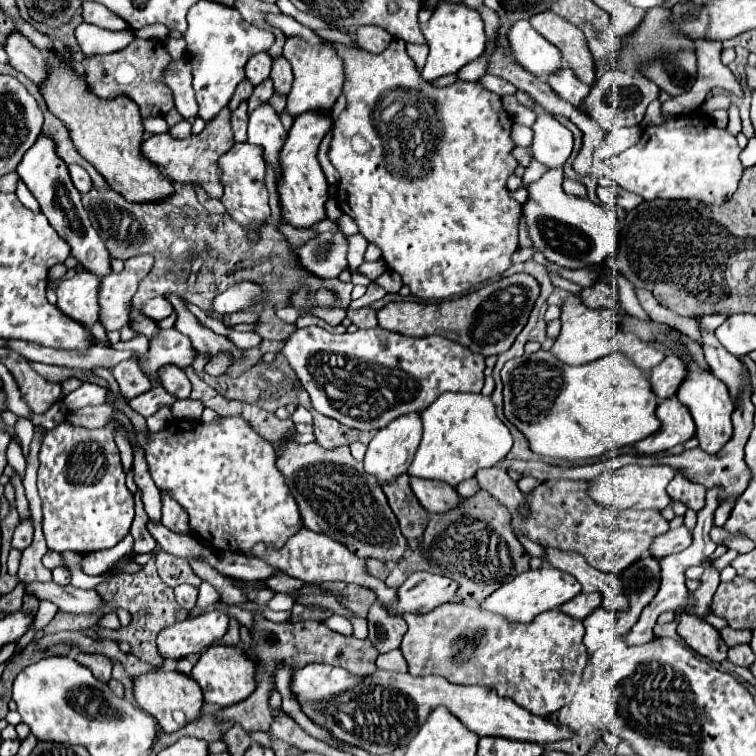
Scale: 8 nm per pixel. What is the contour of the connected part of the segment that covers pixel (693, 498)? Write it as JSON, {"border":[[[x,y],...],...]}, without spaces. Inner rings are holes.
{"border":[[[677,469],[671,485],[667,487],[667,493],[671,493],[671,499],[679,499],[687,507],[699,511],[699,507],[703,507],[707,489],[703,489],[703,485],[699,485],[699,483],[689,481],[689,477],[683,477],[683,471]]]}

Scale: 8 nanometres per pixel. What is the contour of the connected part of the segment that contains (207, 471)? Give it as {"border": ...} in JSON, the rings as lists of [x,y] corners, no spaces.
{"border":[[[221,417],[217,423],[203,423],[203,421],[173,421],[169,425],[169,429],[161,431],[161,433],[153,433],[149,439],[145,439],[141,433],[137,433],[135,437],[139,441],[139,445],[145,449],[145,455],[147,455],[147,463],[149,463],[149,473],[155,481],[155,485],[159,487],[159,491],[169,491],[171,497],[175,497],[183,507],[185,511],[189,513],[189,525],[191,529],[195,531],[195,535],[199,535],[201,539],[205,541],[211,541],[211,545],[219,551],[239,551],[239,553],[245,553],[249,555],[251,547],[259,541],[267,543],[267,545],[283,545],[283,541],[287,541],[287,537],[291,537],[293,533],[297,533],[301,529],[301,515],[299,515],[299,509],[297,509],[297,503],[291,495],[291,491],[287,489],[285,485],[285,477],[279,473],[279,469],[275,467],[275,459],[277,459],[277,451],[275,447],[265,441],[261,435],[257,435],[247,421],[239,419],[239,417]]]}

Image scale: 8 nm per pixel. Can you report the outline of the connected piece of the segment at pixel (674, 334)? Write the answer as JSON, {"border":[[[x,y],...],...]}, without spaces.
{"border":[[[667,327],[665,333],[659,333],[657,335],[657,341],[667,347],[669,351],[673,351],[677,357],[681,357],[681,361],[687,365],[687,375],[677,391],[677,399],[691,411],[693,415],[693,421],[697,425],[697,439],[699,439],[699,447],[707,453],[717,453],[729,439],[731,439],[731,433],[733,433],[733,427],[731,427],[731,413],[733,413],[733,403],[729,399],[729,391],[727,391],[727,385],[723,381],[719,381],[715,377],[715,373],[711,373],[709,369],[703,369],[689,353],[687,353],[687,345],[681,341],[683,333],[673,329],[673,327]]]}

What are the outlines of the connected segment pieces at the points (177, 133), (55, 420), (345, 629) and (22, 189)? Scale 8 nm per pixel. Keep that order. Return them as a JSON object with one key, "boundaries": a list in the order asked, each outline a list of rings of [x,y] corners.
{"boundaries":[[[[183,120],[179,123],[177,123],[171,130],[169,130],[169,133],[173,138],[177,139],[184,139],[185,137],[188,137],[191,135],[192,130],[192,124],[188,120]]],[[[62,402],[60,404],[54,404],[46,413],[43,415],[31,414],[31,422],[34,426],[41,425],[46,430],[54,429],[61,421],[65,420],[67,408]]],[[[331,615],[323,623],[325,623],[325,627],[329,627],[331,631],[337,631],[341,635],[351,635],[351,631],[353,631],[351,629],[351,623],[345,617],[341,617],[341,615]]],[[[19,181],[19,189],[15,191],[15,195],[19,197],[19,201],[21,201],[27,209],[31,209],[33,213],[41,213],[41,207],[39,207],[37,199],[31,195],[31,191],[27,189],[27,185],[25,185],[23,181]]]]}

